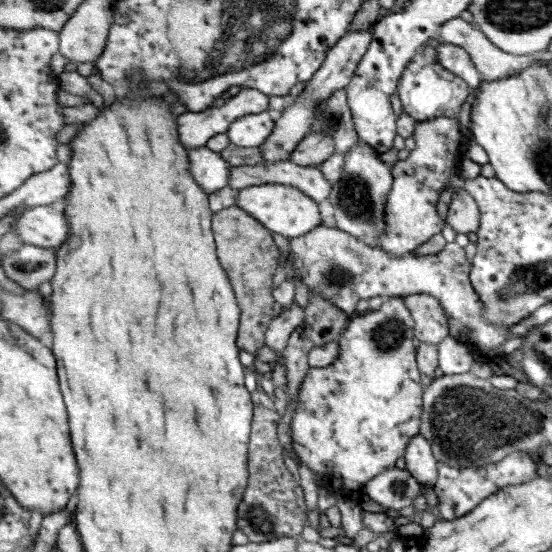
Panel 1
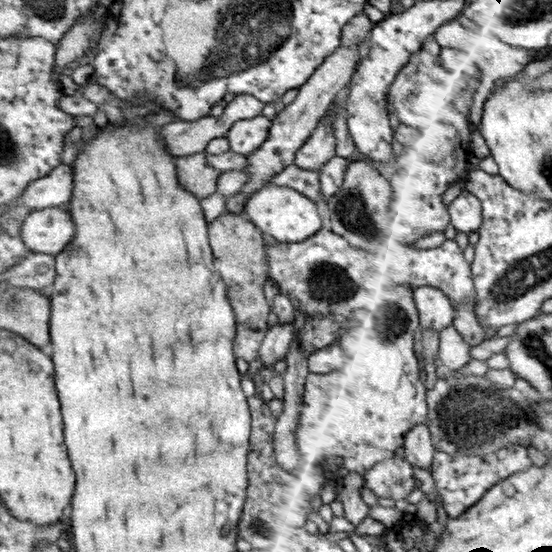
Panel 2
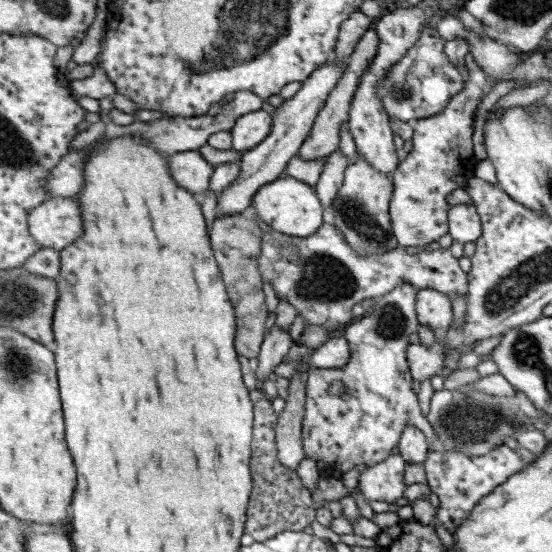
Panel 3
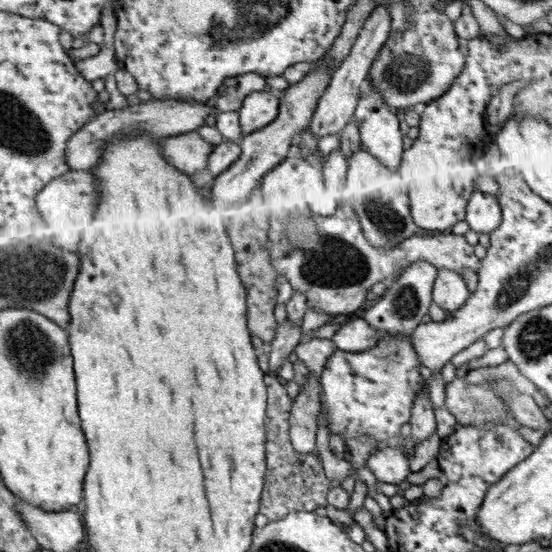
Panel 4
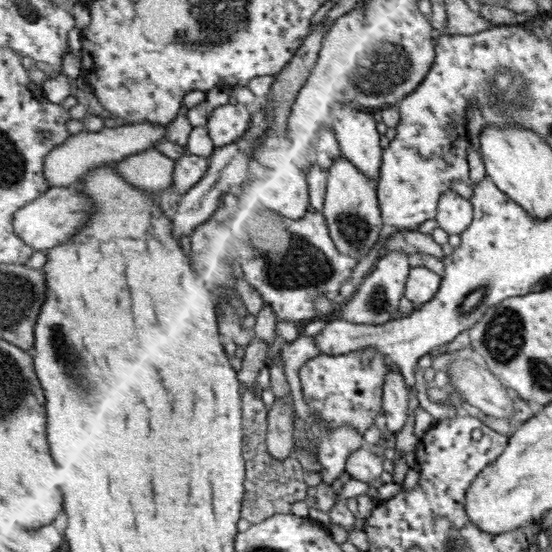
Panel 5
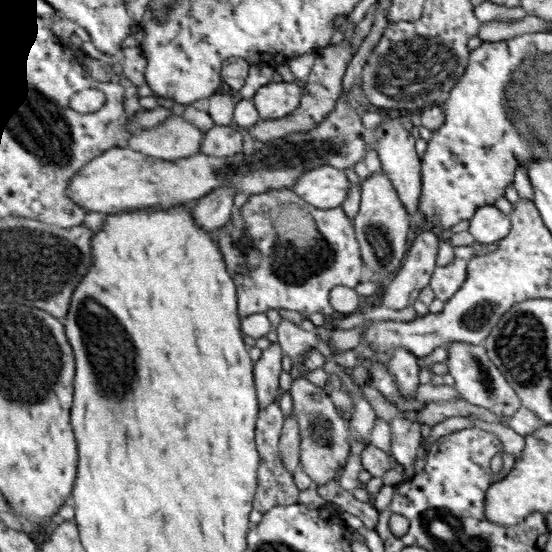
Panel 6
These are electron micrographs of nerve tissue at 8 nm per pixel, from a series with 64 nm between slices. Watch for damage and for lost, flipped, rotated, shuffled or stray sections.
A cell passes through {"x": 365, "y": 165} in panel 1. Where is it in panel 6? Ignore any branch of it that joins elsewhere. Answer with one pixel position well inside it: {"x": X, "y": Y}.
{"x": 383, "y": 227}

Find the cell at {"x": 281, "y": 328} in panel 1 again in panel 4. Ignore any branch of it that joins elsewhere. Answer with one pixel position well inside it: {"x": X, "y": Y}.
{"x": 289, "y": 339}

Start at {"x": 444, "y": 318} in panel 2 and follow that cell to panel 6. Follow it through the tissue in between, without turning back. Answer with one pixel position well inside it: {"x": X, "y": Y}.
{"x": 449, "y": 280}

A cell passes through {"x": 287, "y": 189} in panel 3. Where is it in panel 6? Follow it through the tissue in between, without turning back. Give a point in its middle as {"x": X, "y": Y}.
{"x": 325, "y": 188}

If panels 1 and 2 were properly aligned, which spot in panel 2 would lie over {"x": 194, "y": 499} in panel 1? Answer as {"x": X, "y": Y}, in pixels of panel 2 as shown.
{"x": 192, "y": 505}

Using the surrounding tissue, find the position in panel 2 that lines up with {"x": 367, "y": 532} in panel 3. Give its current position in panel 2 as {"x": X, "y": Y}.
{"x": 369, "y": 526}

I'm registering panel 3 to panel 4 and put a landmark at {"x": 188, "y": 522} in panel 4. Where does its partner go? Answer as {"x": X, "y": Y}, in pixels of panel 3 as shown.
{"x": 176, "y": 542}

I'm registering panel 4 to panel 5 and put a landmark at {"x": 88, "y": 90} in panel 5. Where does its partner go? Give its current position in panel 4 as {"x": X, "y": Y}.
{"x": 121, "y": 71}

